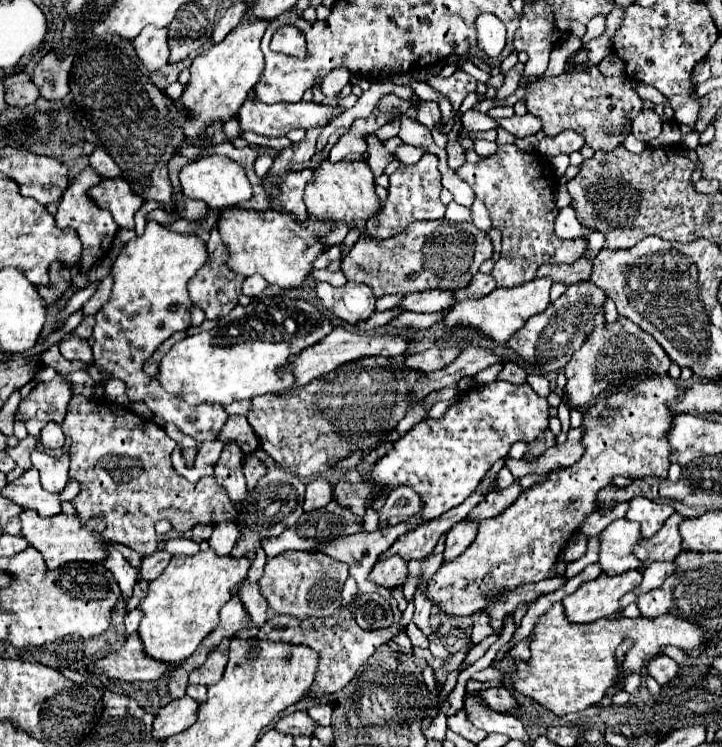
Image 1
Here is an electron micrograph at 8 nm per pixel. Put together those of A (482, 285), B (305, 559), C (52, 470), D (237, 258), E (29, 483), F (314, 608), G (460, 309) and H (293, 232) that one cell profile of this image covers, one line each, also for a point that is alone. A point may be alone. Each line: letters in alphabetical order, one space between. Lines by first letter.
A
B F
C
D H
E
G

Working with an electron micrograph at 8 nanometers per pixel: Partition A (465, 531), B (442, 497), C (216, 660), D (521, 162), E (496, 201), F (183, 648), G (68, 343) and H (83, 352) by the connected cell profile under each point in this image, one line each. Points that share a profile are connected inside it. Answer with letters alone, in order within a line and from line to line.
A
B
C
D E
F
G H

